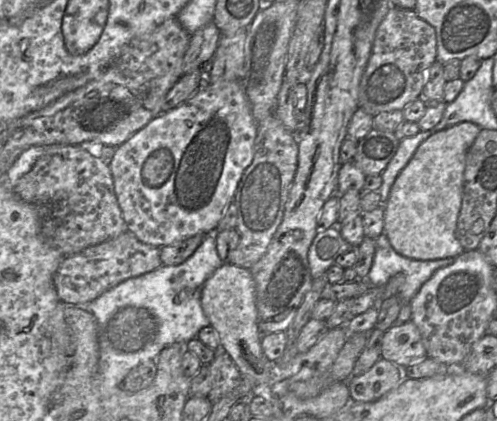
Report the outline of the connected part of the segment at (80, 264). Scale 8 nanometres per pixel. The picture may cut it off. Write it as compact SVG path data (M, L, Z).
M127 230L114 239L65 257L54 275L54 285L60 301L72 305L87 304L121 282L161 266L160 248L139 241Z

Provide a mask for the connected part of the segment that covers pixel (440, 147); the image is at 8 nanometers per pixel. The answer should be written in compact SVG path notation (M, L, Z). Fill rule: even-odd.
M461 122L434 133L417 148L413 157L397 176L388 200L383 204L383 233L398 254L427 261L456 258L465 251L456 238L456 226L462 203L466 154L480 130L481 128L472 122Z

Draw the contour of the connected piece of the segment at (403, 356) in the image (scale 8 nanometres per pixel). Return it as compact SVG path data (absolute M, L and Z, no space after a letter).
M411 320L395 323L384 332L381 358L399 367L406 367L426 357L420 331Z

